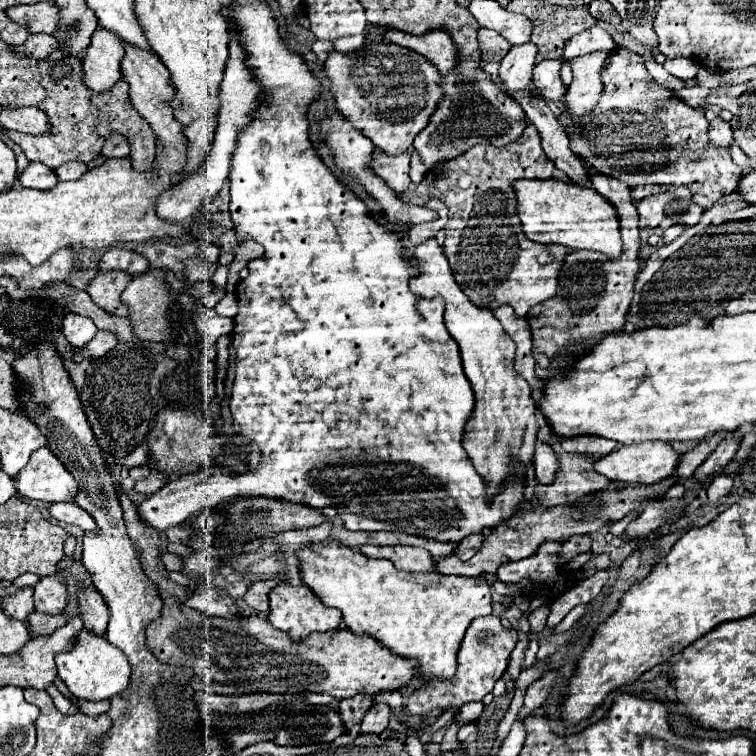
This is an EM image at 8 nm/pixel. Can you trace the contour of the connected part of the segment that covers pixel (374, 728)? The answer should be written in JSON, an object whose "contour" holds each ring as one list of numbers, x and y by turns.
{"contour":[[374,704,360,722,360,734,382,734,388,728,390,708,388,704]]}

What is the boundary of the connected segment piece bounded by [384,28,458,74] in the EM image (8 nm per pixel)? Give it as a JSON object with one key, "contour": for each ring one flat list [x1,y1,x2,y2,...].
{"contour":[[388,28,388,34,384,36,384,40,404,46,408,50,416,50,418,54,428,58,440,70,440,74,448,74,448,70,454,70,454,66,458,62,456,44,442,30,432,30,426,34,414,36,414,34,396,30,396,28]]}

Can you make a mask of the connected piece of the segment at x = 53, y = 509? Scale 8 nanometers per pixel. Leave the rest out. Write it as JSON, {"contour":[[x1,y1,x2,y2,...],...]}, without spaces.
{"contour":[[56,502,56,504,50,504,50,516,58,522,66,522,66,524,74,524,74,526,80,526,84,530,96,530,96,522,94,518,82,510,80,506,76,506,74,502]]}

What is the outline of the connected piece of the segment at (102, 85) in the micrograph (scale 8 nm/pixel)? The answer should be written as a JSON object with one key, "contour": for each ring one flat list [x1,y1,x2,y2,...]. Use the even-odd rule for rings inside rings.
{"contour":[[98,28,92,34,92,44,82,58,84,84,94,92,108,92,120,80,120,60,124,46,118,34]]}

